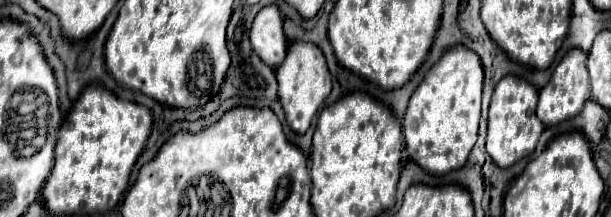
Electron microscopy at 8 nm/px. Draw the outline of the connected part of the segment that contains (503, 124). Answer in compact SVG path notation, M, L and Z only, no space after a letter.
M505 75L493 93L489 107L489 129L487 129L487 153L499 167L511 167L519 159L531 155L545 129L545 125L535 117L537 89L521 77Z

